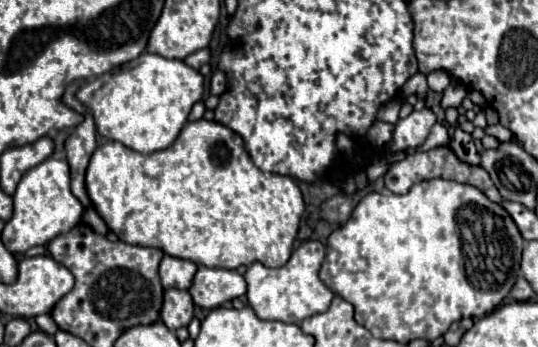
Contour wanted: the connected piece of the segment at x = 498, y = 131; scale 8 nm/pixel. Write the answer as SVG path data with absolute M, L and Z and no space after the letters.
M500 123L498 125L488 125L484 131L486 131L486 135L496 137L498 141L510 141L512 139L512 133L504 125L500 125Z

